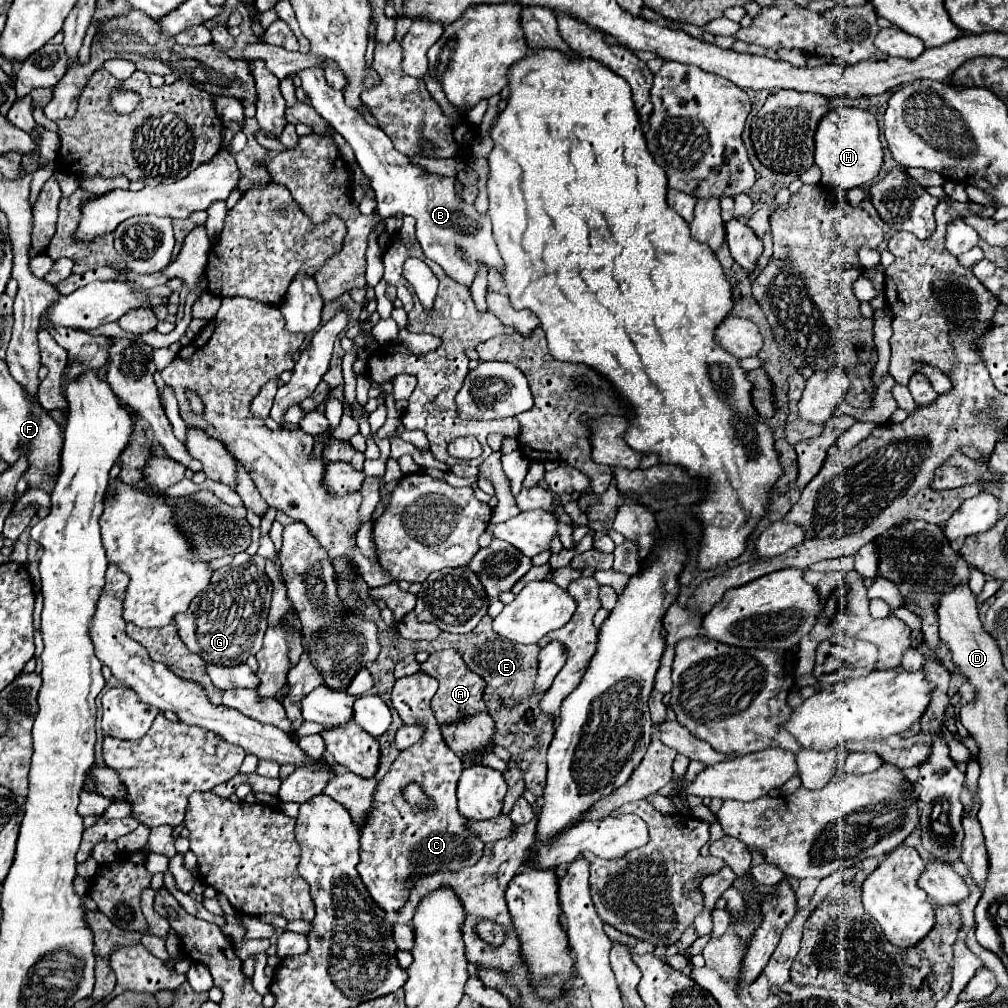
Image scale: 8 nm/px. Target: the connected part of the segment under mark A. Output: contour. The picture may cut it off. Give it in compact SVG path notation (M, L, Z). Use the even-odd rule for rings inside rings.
M456 649L432 653L428 657L428 661L420 665L420 669L424 673L436 677L440 683L436 695L432 697L432 711L440 725L450 725L450 723L462 721L464 717L474 717L476 713L486 711L486 703L482 699L484 679L478 673L472 673L472 669L468 669L468 665L464 665L464 659L460 657L460 653L456 653Z

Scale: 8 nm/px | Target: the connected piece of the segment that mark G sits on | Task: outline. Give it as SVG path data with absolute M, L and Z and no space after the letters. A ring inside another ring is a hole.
M238 553L230 565L212 575L210 585L194 597L190 611L176 615L174 623L190 653L200 653L200 657L212 665L240 665L246 663L250 653L262 649L270 599L272 581L264 573L264 559L258 553Z

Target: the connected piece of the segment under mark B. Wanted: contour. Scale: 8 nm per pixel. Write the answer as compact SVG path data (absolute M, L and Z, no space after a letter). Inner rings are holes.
M308 67L304 71L298 71L296 77L302 83L304 93L310 97L310 105L348 141L348 145L354 149L356 161L362 167L362 171L370 177L372 187L378 197L378 215L382 221L388 217L394 217L398 213L410 215L416 219L416 239L422 245L426 257L434 259L442 269L458 283L472 285L478 263L484 261L488 267L496 267L502 271L502 257L498 253L498 247L492 237L492 225L488 215L480 215L474 211L474 207L462 203L454 193L454 177L442 177L432 175L424 171L422 167L416 167L408 161L406 155L394 149L388 135L376 127L370 125L358 111L350 109L344 103L342 91L336 91L328 87L324 79L324 71L320 67ZM456 249L462 249L468 255L468 261L460 259L456 255Z

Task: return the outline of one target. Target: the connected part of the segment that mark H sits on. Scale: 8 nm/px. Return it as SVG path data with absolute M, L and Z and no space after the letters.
M834 107L830 109L818 123L814 141L816 153L814 161L822 169L822 183L834 185L838 189L852 189L860 187L874 179L874 175L882 167L882 143L878 139L878 121L870 111L856 109L856 107Z

